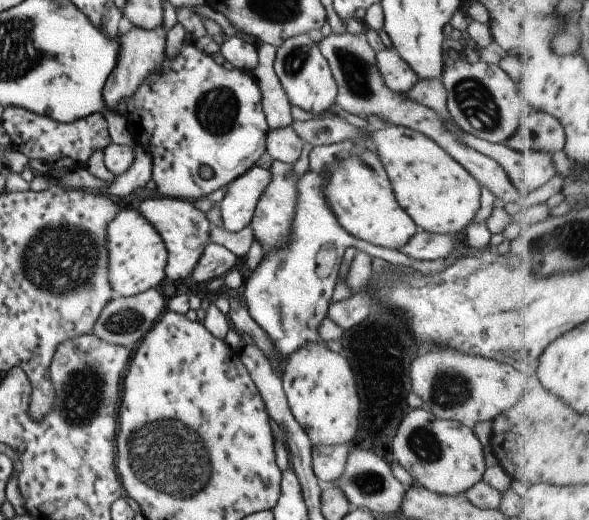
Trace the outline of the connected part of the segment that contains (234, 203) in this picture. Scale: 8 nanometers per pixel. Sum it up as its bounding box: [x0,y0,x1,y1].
[217,166,270,232]

